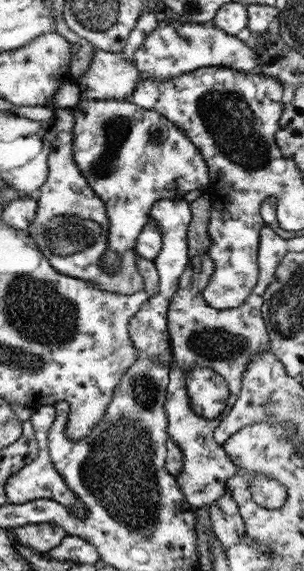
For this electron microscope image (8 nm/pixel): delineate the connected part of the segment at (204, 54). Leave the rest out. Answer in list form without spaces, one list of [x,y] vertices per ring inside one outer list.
[[[164,19],[134,51],[133,61],[141,78],[170,80],[181,74],[211,66],[232,67],[248,73],[259,66],[260,56],[247,42],[216,28],[212,23],[184,24],[175,19]]]

